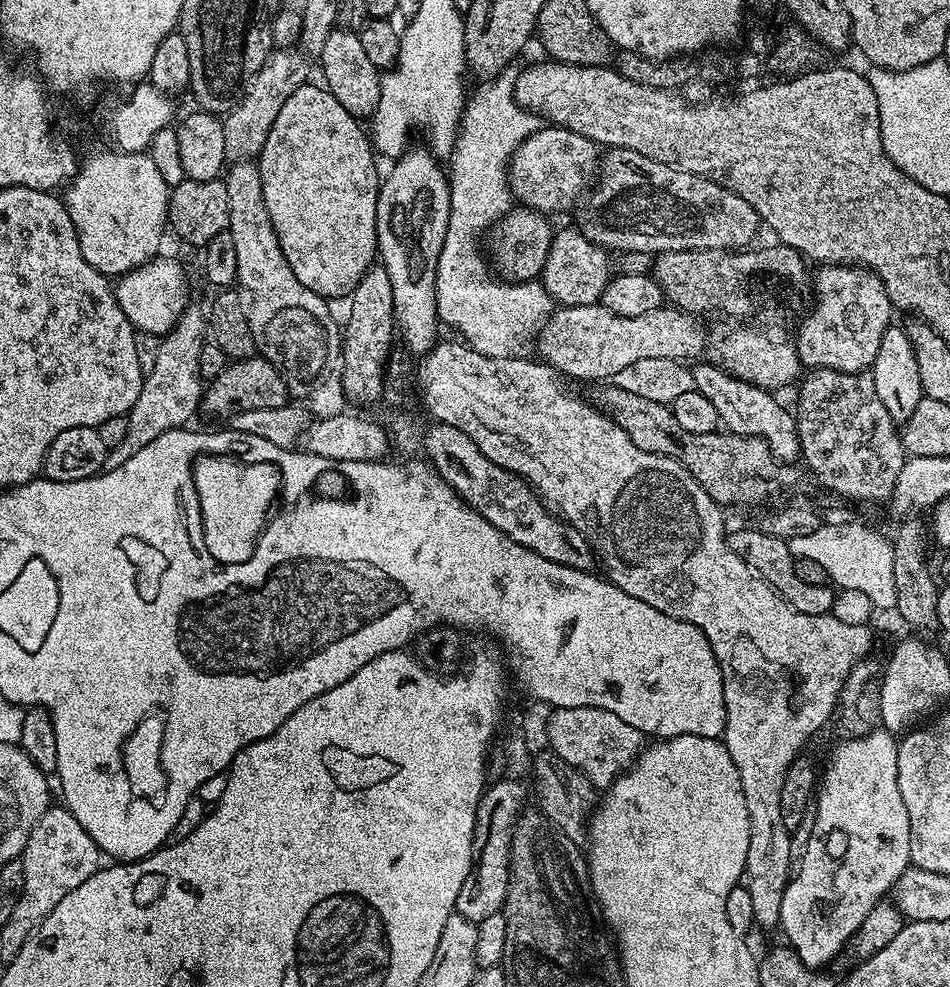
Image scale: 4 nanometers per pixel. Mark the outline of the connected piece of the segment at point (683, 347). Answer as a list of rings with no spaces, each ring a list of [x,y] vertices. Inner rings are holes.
[[[601,303],[569,308],[560,306],[539,329],[539,355],[565,377],[608,382],[618,370],[640,358],[690,361],[688,359],[698,355],[704,346],[704,332],[696,320],[699,319],[695,315],[682,312],[675,306],[661,306],[638,318],[622,318],[606,310]]]

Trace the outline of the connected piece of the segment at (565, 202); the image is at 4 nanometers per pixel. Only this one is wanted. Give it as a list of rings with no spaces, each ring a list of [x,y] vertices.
[[[541,126],[514,150],[508,163],[508,186],[513,197],[533,213],[560,212],[575,205],[587,188],[589,191],[590,182],[597,179],[601,159],[601,149],[590,138],[574,134],[569,128]]]

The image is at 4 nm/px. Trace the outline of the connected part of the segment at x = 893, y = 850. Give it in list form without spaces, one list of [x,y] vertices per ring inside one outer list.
[[[875,730],[866,736],[859,738],[848,738],[845,744],[840,744],[836,748],[836,753],[832,756],[832,761],[828,764],[828,769],[823,769],[822,779],[818,784],[818,795],[814,800],[814,812],[816,817],[812,820],[812,833],[808,836],[808,845],[804,848],[804,853],[798,856],[798,875],[804,880],[804,957],[802,962],[808,968],[817,970],[823,969],[824,964],[828,964],[840,951],[845,951],[846,945],[851,941],[852,936],[862,926],[866,914],[874,910],[877,904],[881,903],[891,893],[893,886],[910,866],[910,820],[907,817],[906,805],[902,802],[902,795],[898,788],[898,748],[897,741],[893,733],[887,730]]]

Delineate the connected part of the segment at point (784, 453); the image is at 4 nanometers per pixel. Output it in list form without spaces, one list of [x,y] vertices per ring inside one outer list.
[[[712,364],[695,365],[693,376],[697,380],[696,391],[710,402],[714,402],[714,410],[718,410],[720,424],[736,436],[757,436],[770,446],[774,458],[781,462],[796,462],[801,459],[800,436],[796,432],[796,418],[791,411],[787,412],[769,389],[748,383],[733,376],[724,368]]]

